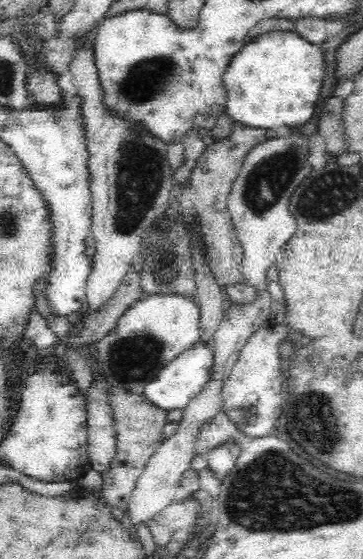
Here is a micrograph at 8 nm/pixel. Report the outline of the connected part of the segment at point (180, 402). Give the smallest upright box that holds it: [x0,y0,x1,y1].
[144,340,215,410]

